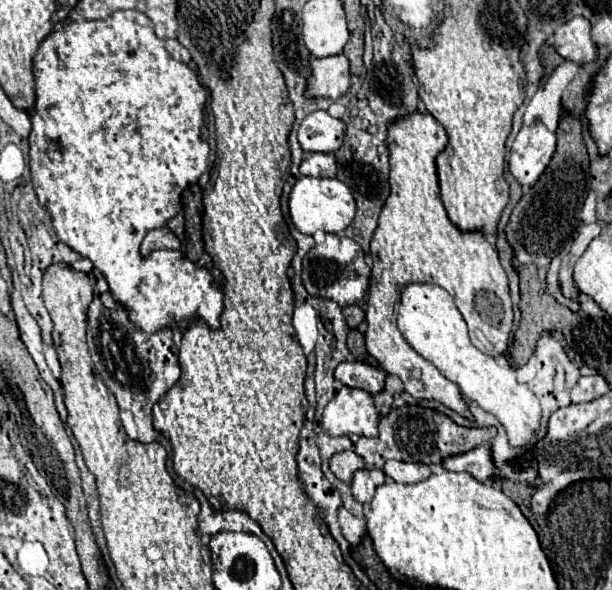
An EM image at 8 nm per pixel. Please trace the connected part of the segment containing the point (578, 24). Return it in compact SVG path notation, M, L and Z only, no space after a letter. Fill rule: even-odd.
M574 17L554 31L554 49L562 59L574 63L588 63L596 59L596 45L590 37L590 21Z

